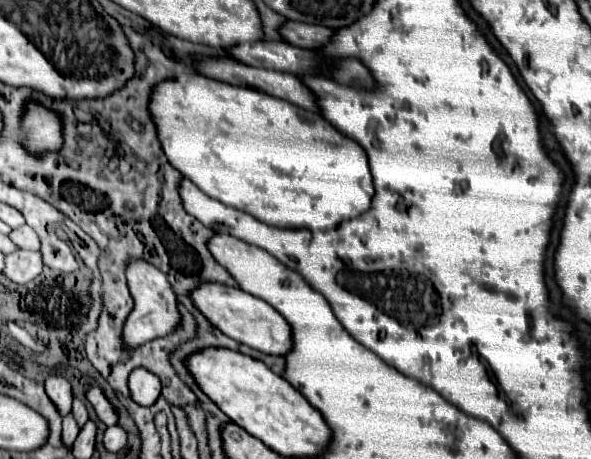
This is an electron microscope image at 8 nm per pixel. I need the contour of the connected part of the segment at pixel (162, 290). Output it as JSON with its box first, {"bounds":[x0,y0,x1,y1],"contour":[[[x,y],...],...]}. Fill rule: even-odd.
{"bounds":[122,259,180,349],"contour":[[[128,259],[126,281],[128,281],[130,295],[134,299],[134,309],[126,317],[126,323],[122,329],[122,341],[128,349],[136,349],[146,341],[164,337],[172,329],[176,329],[176,325],[180,323],[180,313],[176,307],[178,303],[176,303],[176,297],[174,297],[174,291],[170,287],[168,279],[164,277],[164,273],[160,269],[156,269],[154,265],[150,265],[144,259]]]}

